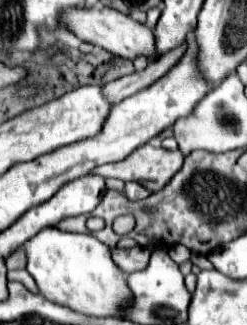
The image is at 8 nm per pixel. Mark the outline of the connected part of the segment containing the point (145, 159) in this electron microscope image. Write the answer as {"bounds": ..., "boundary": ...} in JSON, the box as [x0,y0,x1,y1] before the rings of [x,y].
{"bounds":[89,144,185,192],"boundary":[[[143,144],[125,160],[97,166],[89,174],[101,178],[119,178],[123,182],[137,182],[149,192],[157,192],[163,190],[163,186],[167,186],[167,182],[179,172],[183,158],[185,156],[179,150],[169,152],[165,148]]]}

